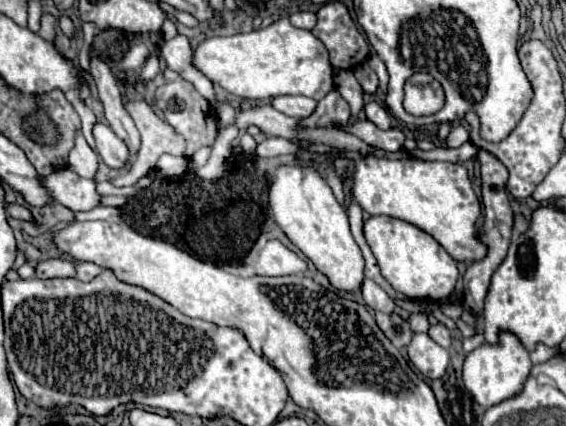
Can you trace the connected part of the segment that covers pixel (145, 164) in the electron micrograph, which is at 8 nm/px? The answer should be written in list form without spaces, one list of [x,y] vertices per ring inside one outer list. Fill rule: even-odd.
[[[128,101],[126,111],[134,119],[140,137],[142,147],[138,153],[138,159],[128,167],[128,171],[116,179],[112,179],[114,185],[132,185],[142,175],[146,175],[158,161],[162,153],[170,155],[182,155],[186,151],[186,139],[178,135],[164,119],[160,119],[146,101]]]

